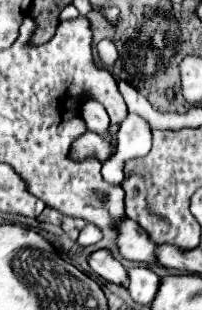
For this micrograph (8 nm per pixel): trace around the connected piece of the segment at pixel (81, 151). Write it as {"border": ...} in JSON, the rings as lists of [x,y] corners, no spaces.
{"border":[[[87,132],[79,140],[75,140],[75,144],[71,148],[71,156],[77,158],[77,160],[83,160],[87,156],[97,156],[101,162],[105,162],[109,158],[109,154],[111,154],[113,148],[115,148],[115,140],[113,140],[113,146],[109,146],[95,132]]]}

